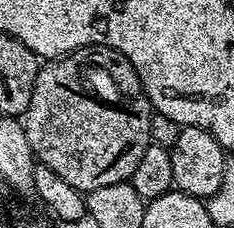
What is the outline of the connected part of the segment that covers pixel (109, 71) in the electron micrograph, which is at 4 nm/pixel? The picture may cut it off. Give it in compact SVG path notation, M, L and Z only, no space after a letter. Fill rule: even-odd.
M93 46L48 61L33 84L33 100L22 115L29 148L42 165L53 168L65 184L80 192L105 188L105 184L125 182L133 176L133 168L141 161L147 146L152 145L150 120L153 111L141 80L121 52L107 46Z

